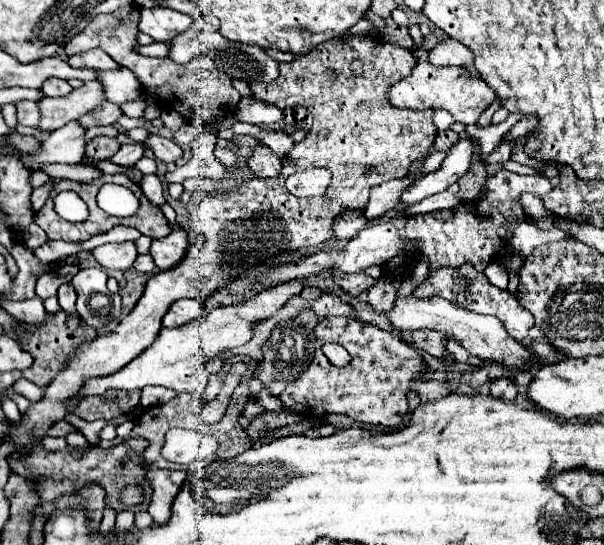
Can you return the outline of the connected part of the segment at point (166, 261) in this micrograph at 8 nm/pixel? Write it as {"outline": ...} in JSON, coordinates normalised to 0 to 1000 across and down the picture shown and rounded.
{"outline":[[[291,413],[278,435],[255,439],[248,453],[248,468],[262,497],[291,490],[308,472],[308,461],[311,461],[311,424],[301,420],[298,413]]]}

